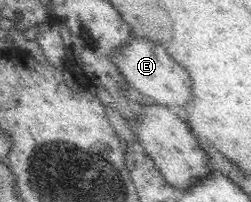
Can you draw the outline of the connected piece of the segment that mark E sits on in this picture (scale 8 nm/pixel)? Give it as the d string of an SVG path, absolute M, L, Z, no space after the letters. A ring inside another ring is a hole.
M133 36L129 44L117 47L111 61L117 65L117 71L123 75L130 88L138 90L148 101L171 109L179 118L189 118L185 113L185 106L191 102L193 81L183 66L177 65L177 62L167 56L165 48L161 48L151 40L145 38L139 40Z

